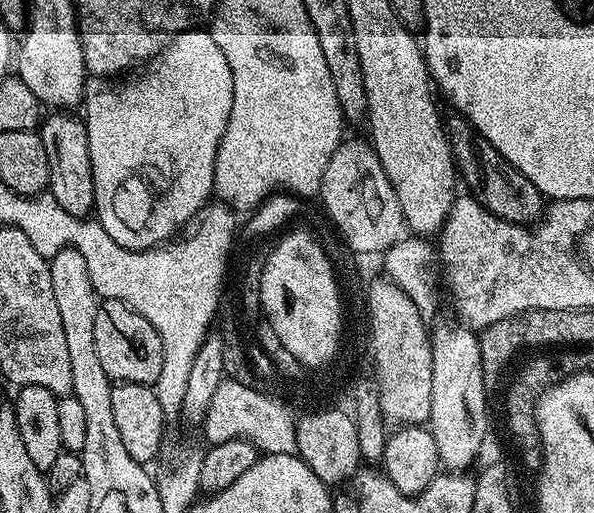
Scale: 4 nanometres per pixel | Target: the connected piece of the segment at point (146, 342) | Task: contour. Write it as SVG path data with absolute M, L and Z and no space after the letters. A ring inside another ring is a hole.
M117 298L100 301L97 316L93 323L94 343L97 357L105 368L112 383L132 382L142 386L151 386L161 376L161 336L149 320L127 303Z

